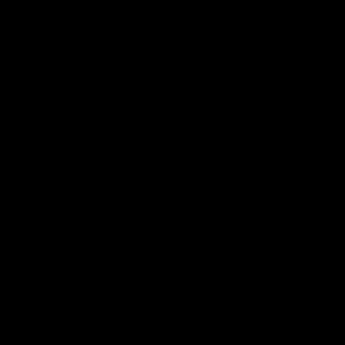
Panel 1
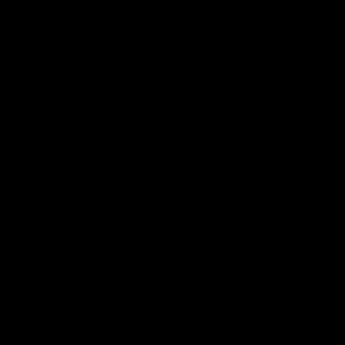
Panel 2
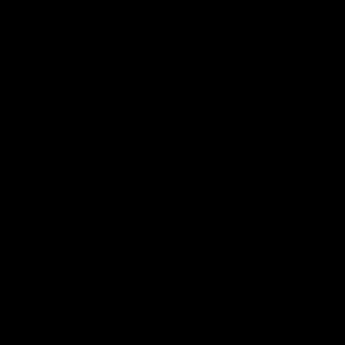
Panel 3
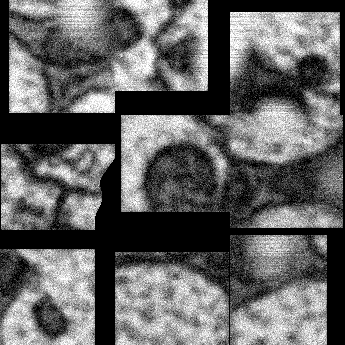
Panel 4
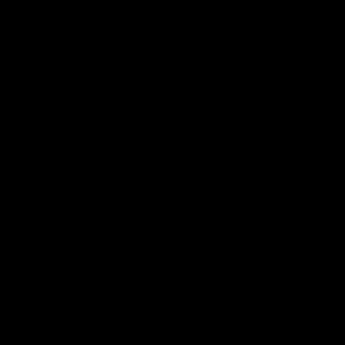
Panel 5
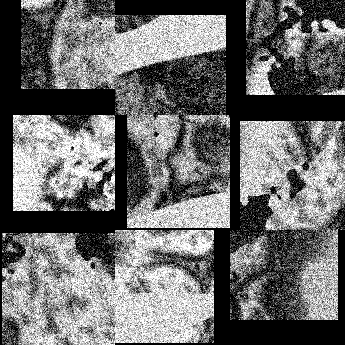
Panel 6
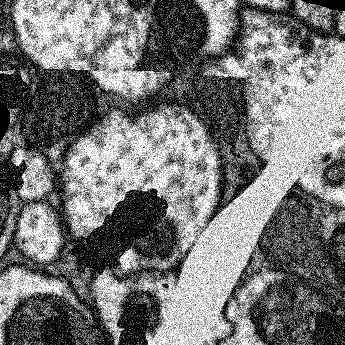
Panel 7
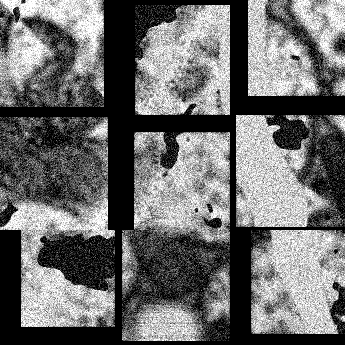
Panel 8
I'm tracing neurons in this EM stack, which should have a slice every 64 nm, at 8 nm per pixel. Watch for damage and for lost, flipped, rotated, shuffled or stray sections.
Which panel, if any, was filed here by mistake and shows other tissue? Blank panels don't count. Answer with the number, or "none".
none

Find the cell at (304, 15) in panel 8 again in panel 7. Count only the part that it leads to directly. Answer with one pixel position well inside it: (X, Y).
(38, 234)

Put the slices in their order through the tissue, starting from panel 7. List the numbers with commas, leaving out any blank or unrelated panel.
7, 6, 4, 8

